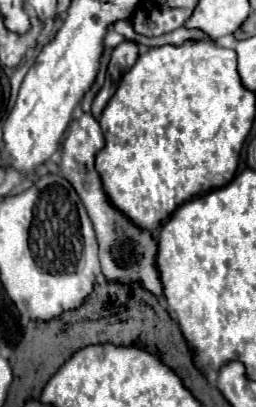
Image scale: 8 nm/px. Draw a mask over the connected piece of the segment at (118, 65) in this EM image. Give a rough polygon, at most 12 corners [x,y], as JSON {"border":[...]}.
{"border":[[120,42],[108,66],[106,84],[92,102],[98,118],[120,78],[138,58],[134,42]]}

